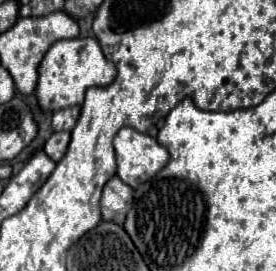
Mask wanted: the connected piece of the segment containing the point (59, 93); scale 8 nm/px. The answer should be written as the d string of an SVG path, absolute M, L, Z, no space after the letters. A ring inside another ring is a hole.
M74 38L74 40L60 40L50 46L44 60L38 68L38 86L36 96L40 108L44 110L60 110L68 106L76 106L84 102L84 94L92 86L108 86L116 78L116 66L106 60L102 48L96 38Z

